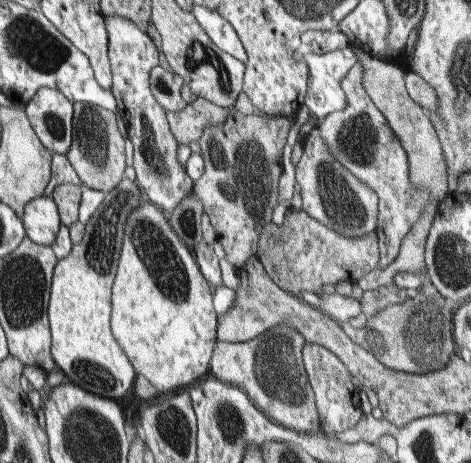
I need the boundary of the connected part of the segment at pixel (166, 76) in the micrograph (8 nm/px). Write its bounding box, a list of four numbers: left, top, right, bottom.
[150,66,185,111]

